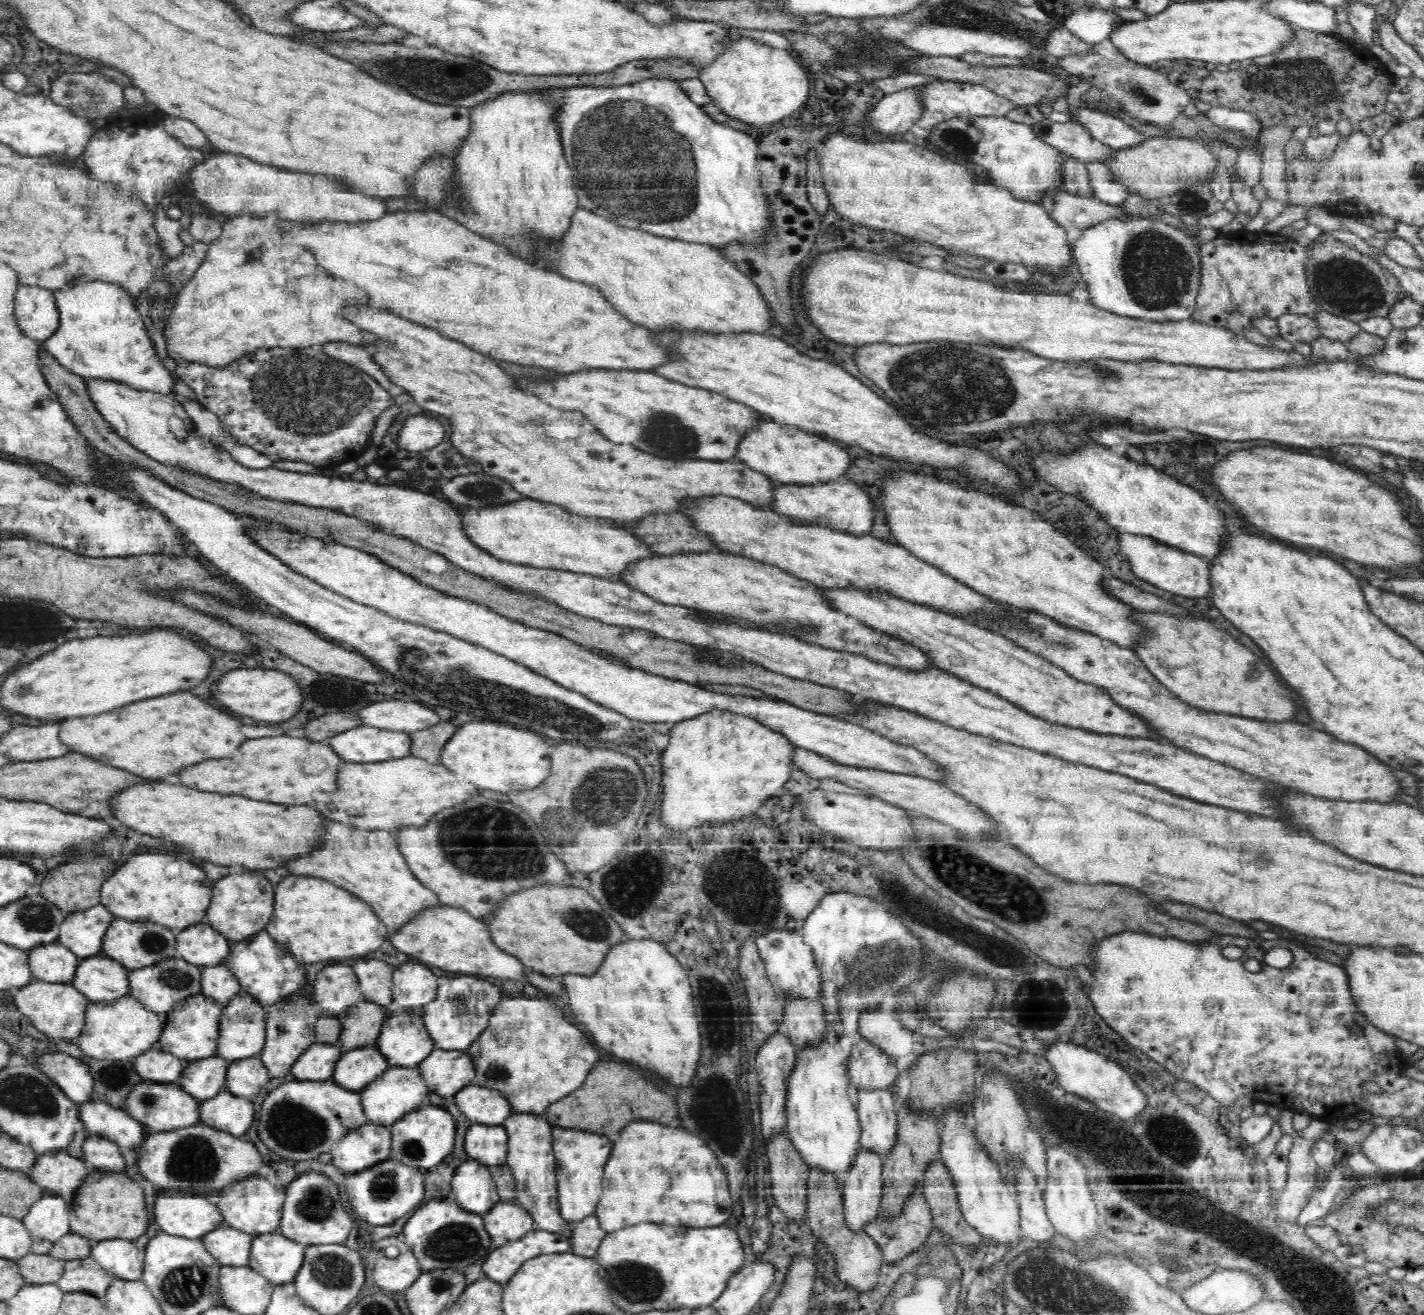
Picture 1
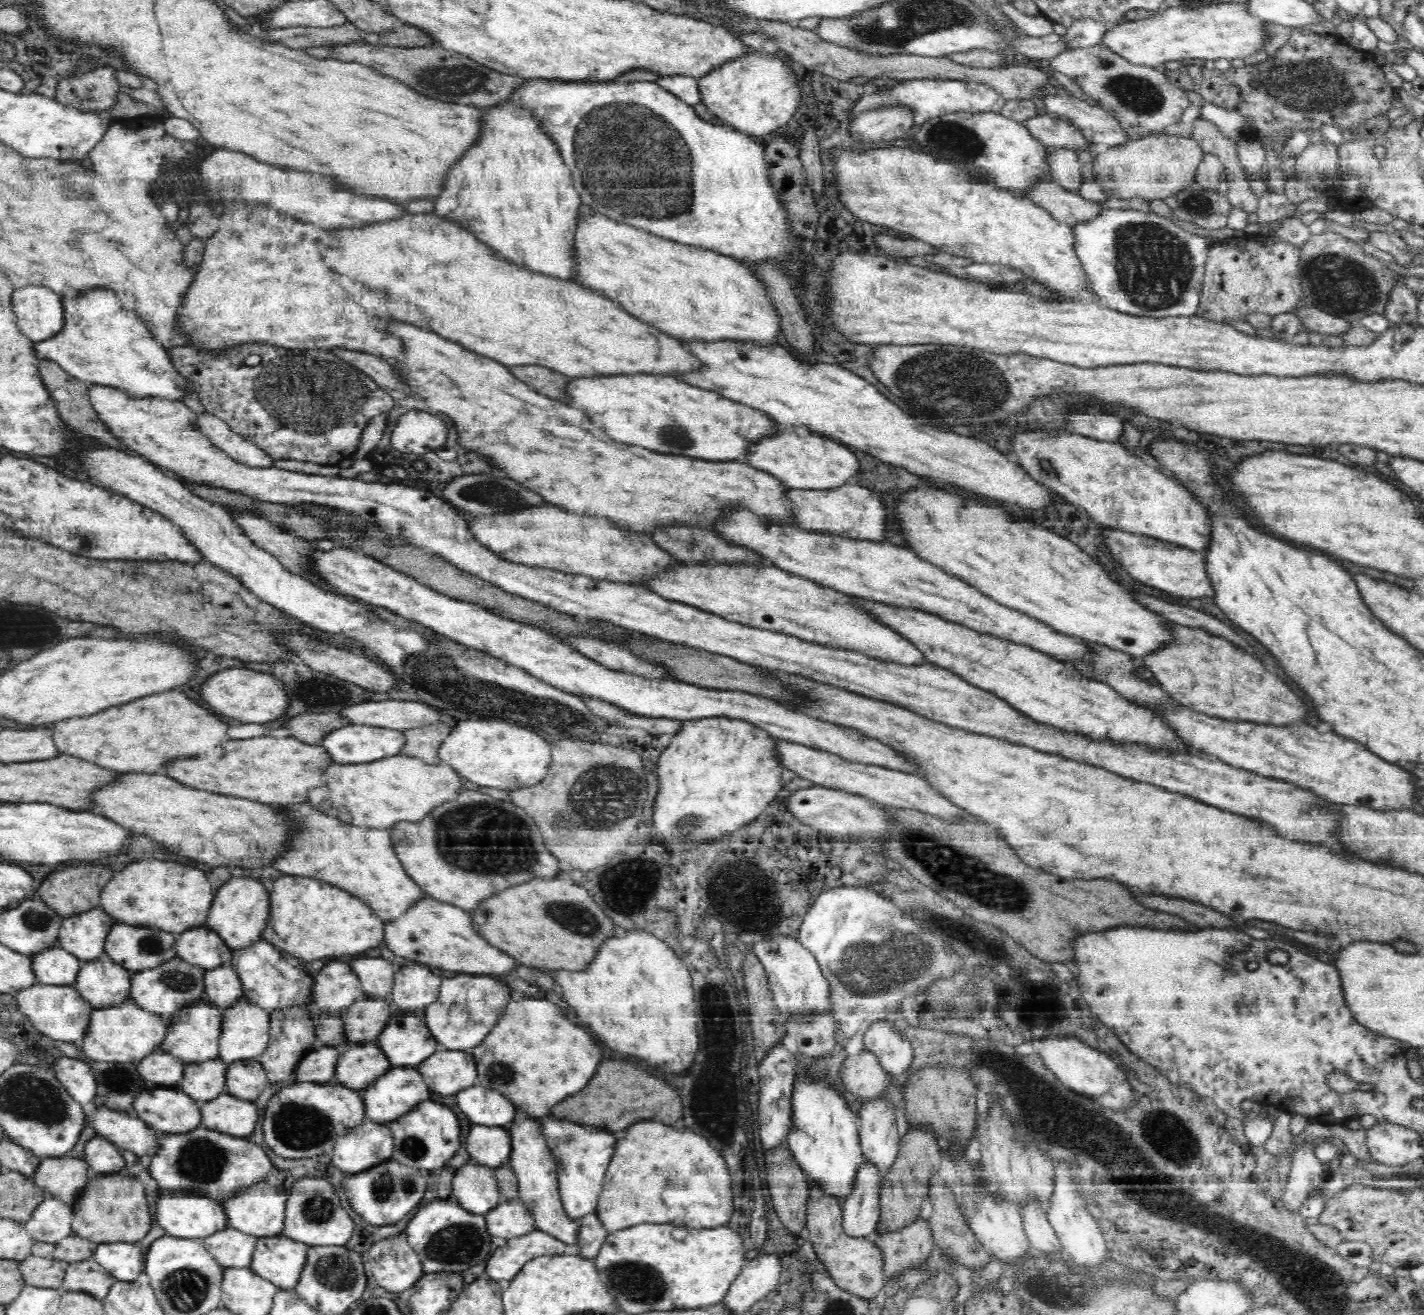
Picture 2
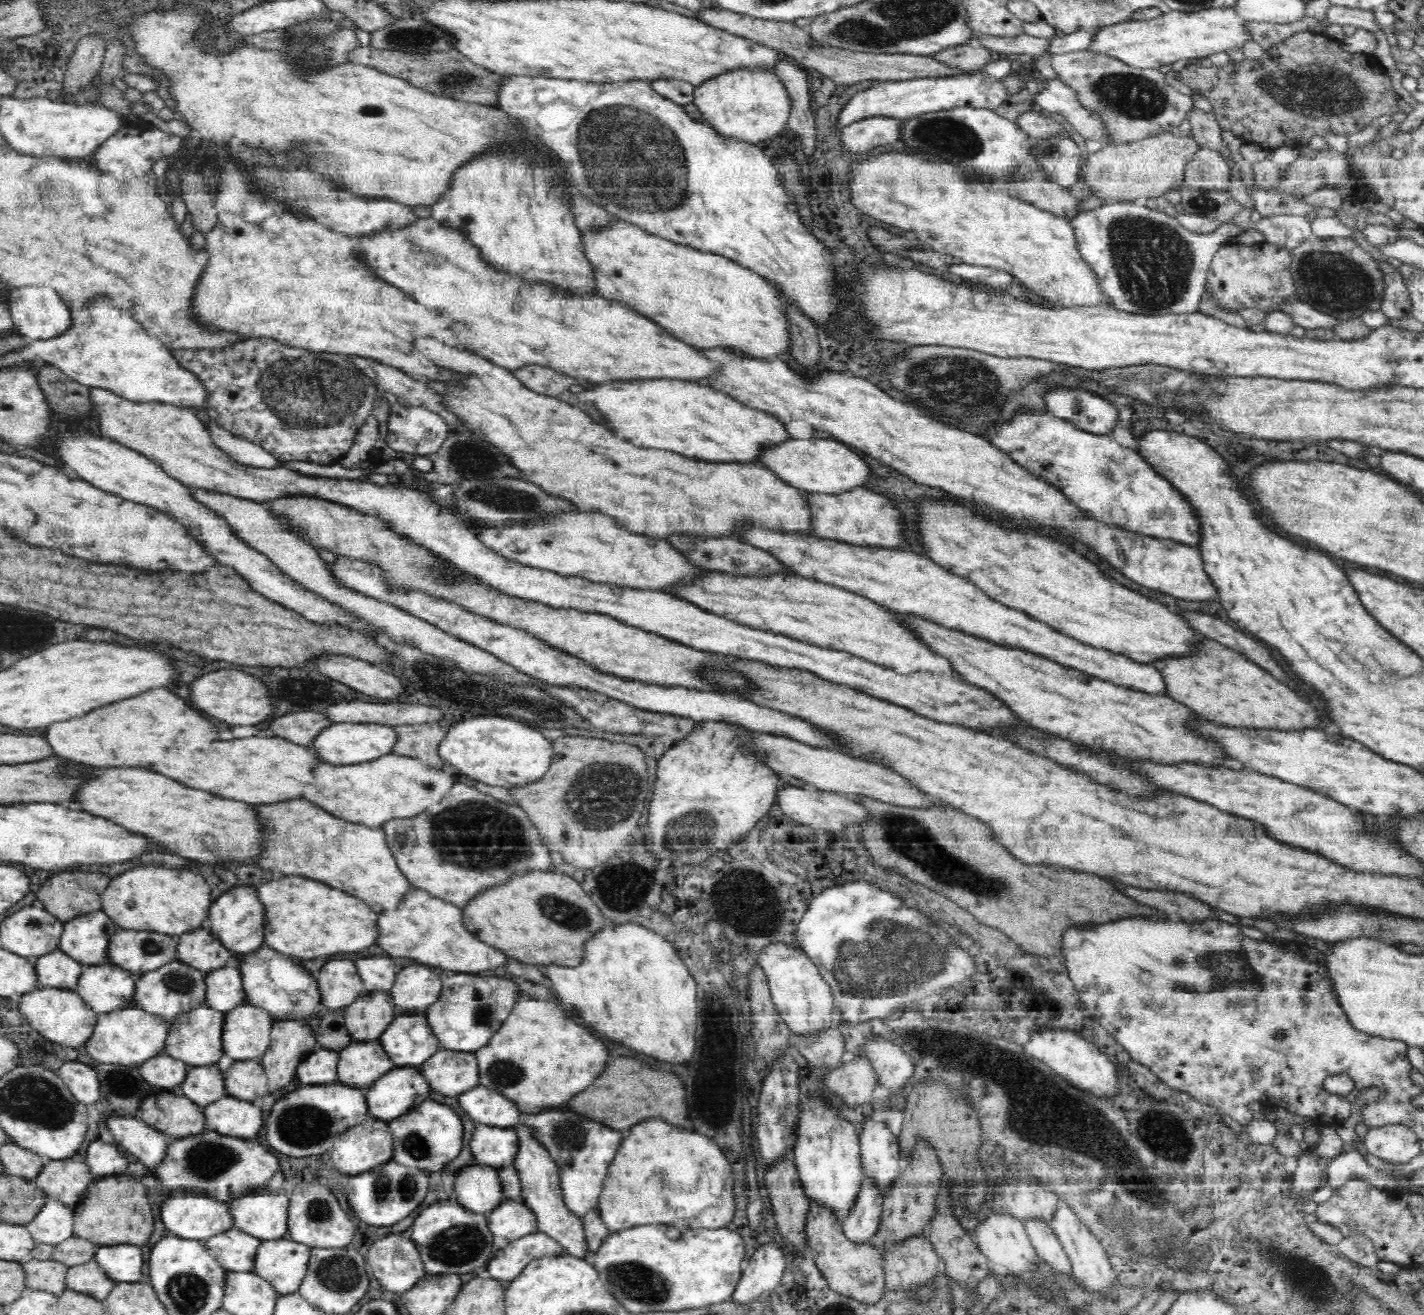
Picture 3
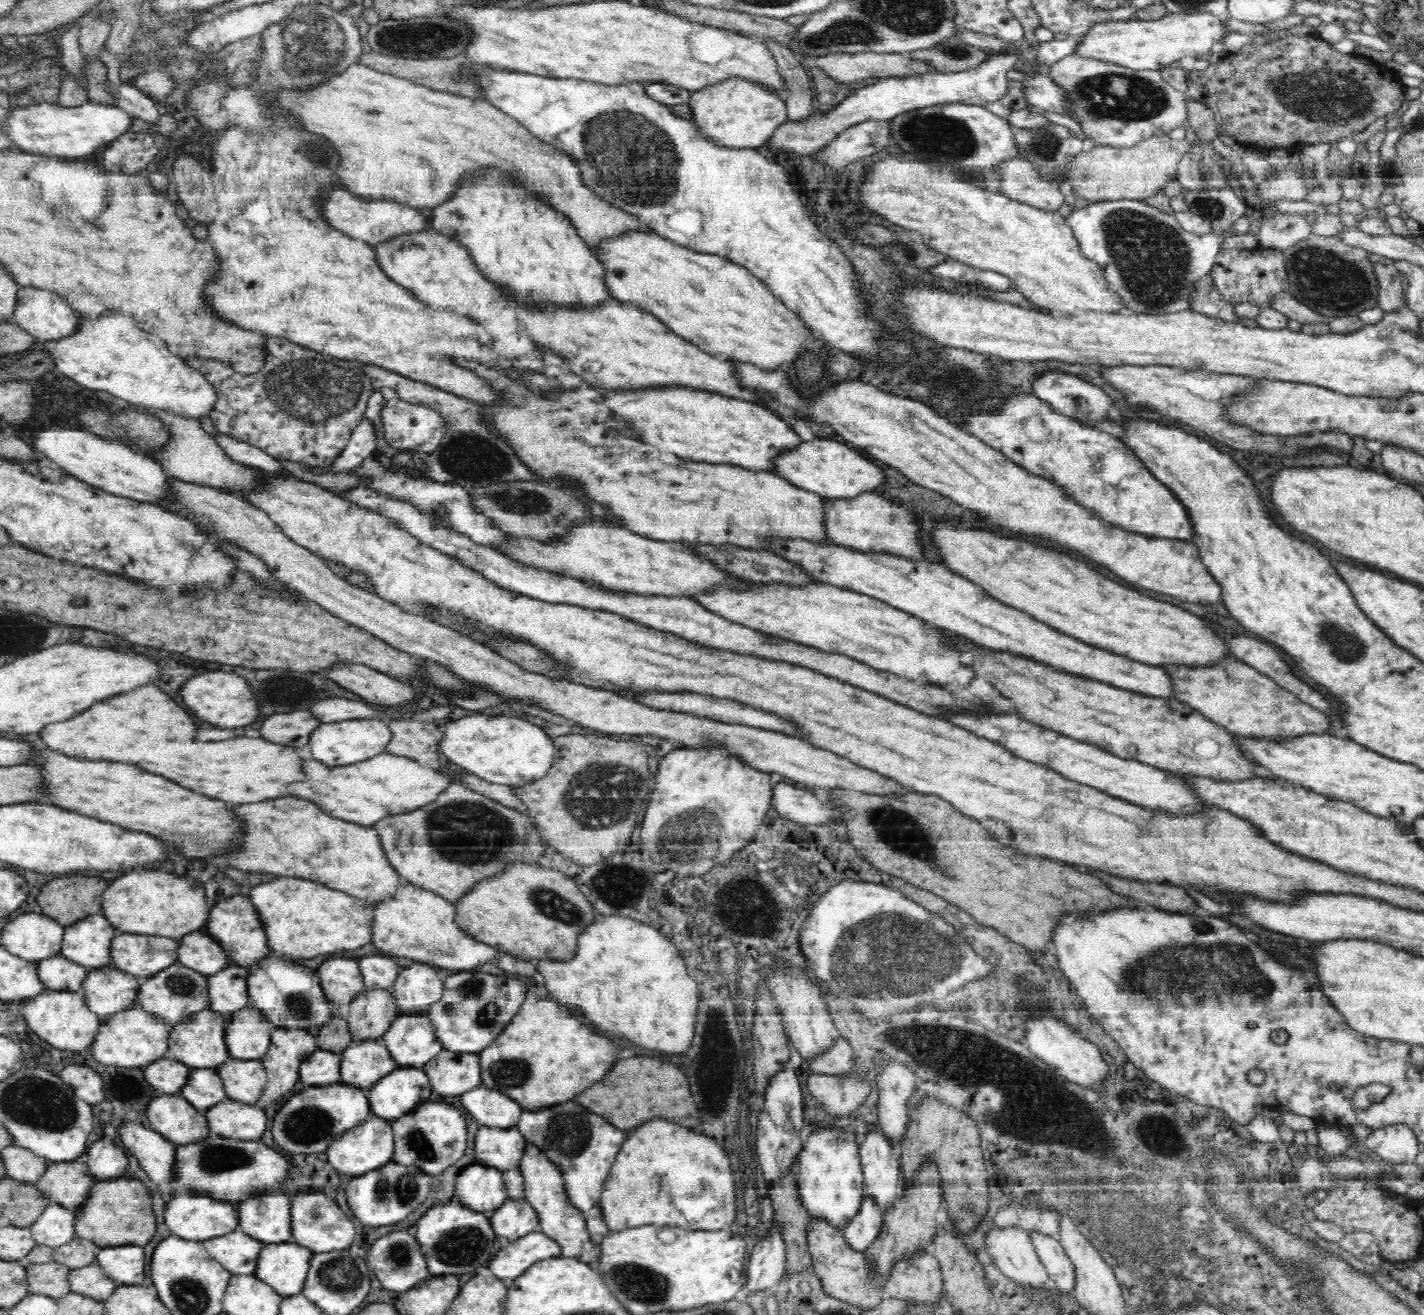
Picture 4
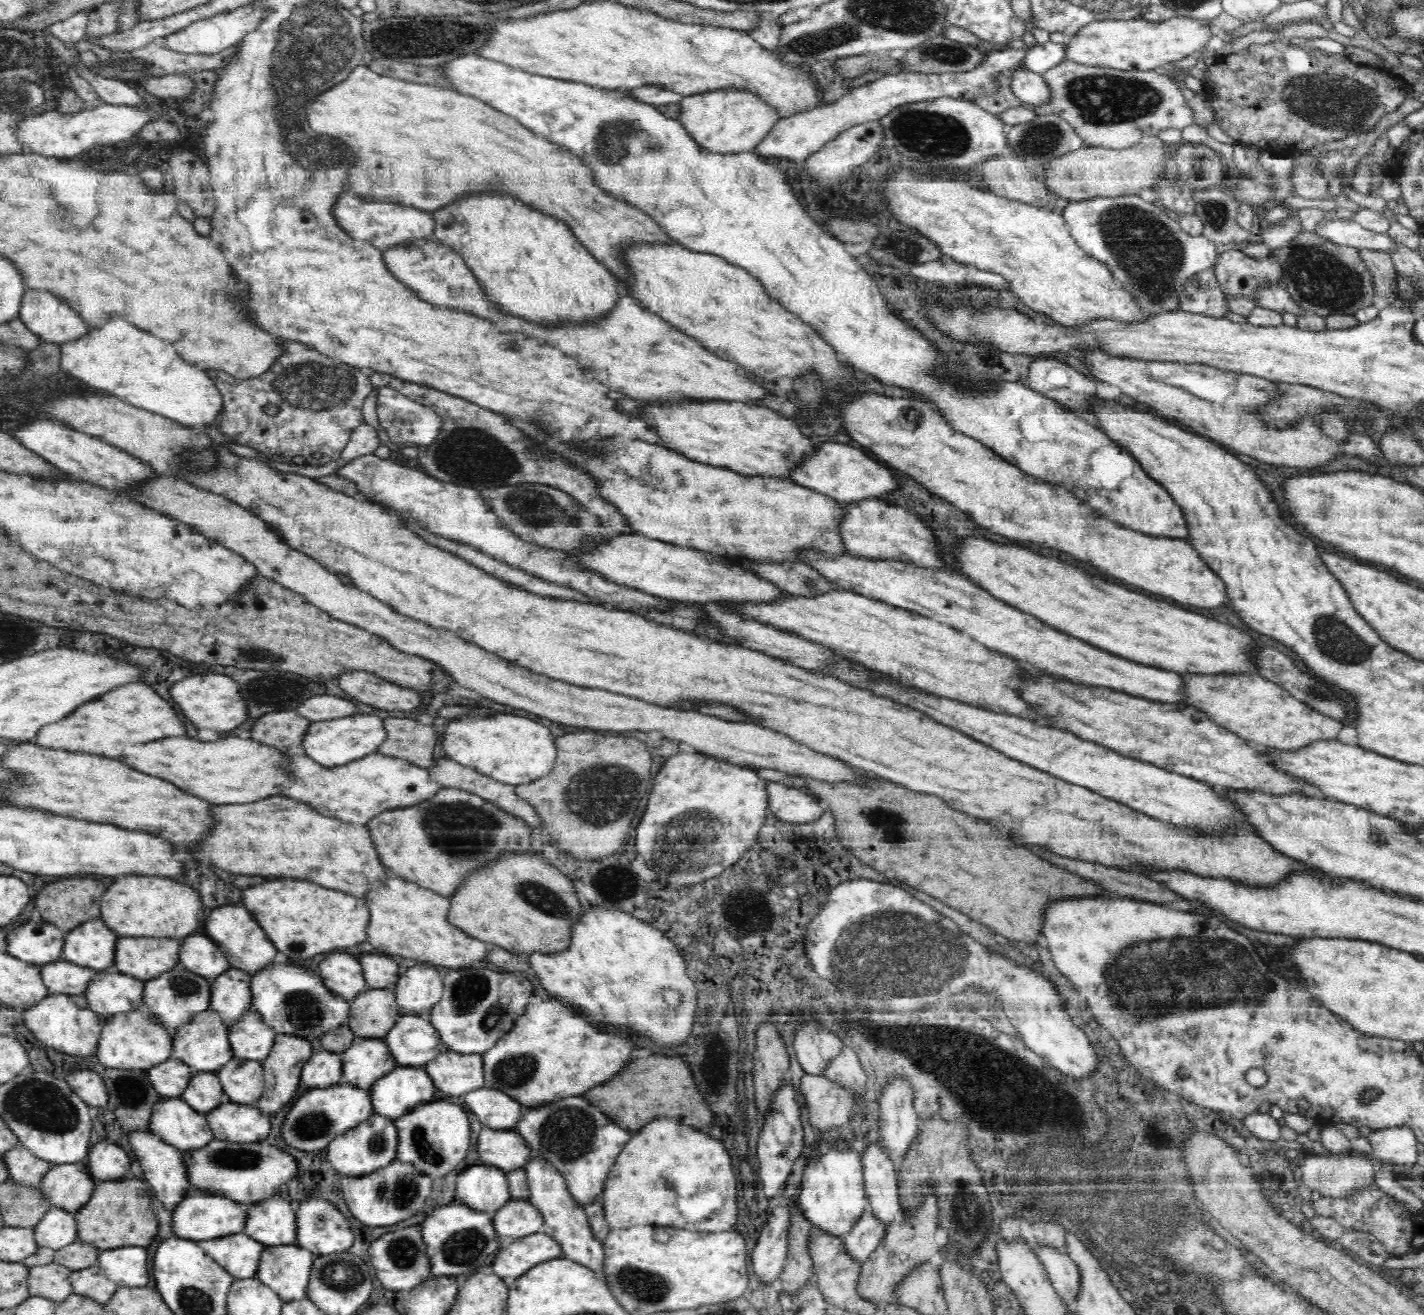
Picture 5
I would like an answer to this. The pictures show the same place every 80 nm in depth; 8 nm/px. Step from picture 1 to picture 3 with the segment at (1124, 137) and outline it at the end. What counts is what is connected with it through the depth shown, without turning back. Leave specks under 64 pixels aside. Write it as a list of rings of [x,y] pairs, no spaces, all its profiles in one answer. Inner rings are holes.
[[[1062,79],[1048,80],[1046,88],[1035,96],[1035,104],[1037,109],[1047,114],[1062,114],[1085,140],[1094,140],[1103,145],[1114,143],[1103,116],[1086,108],[1079,101],[1076,91]]]

